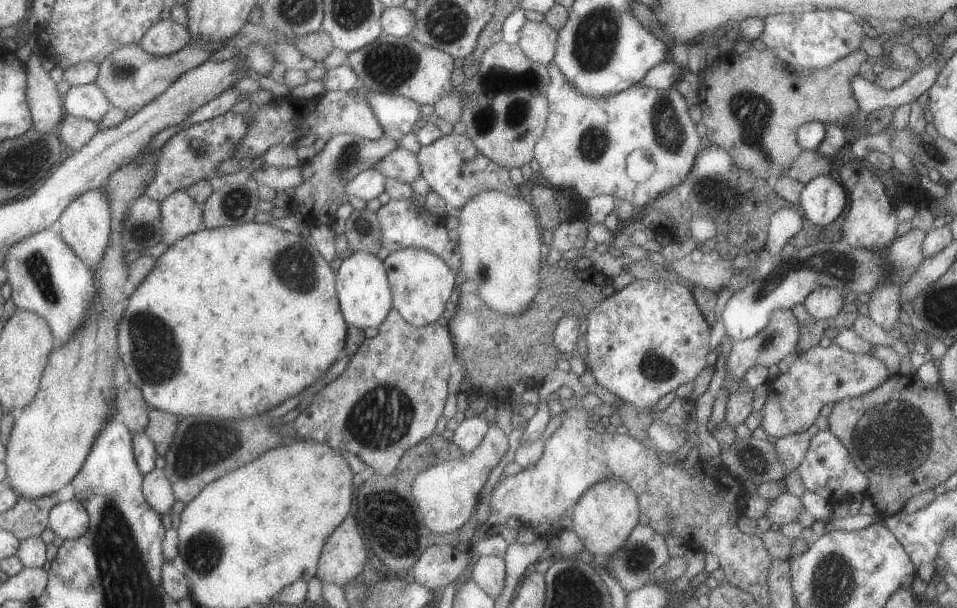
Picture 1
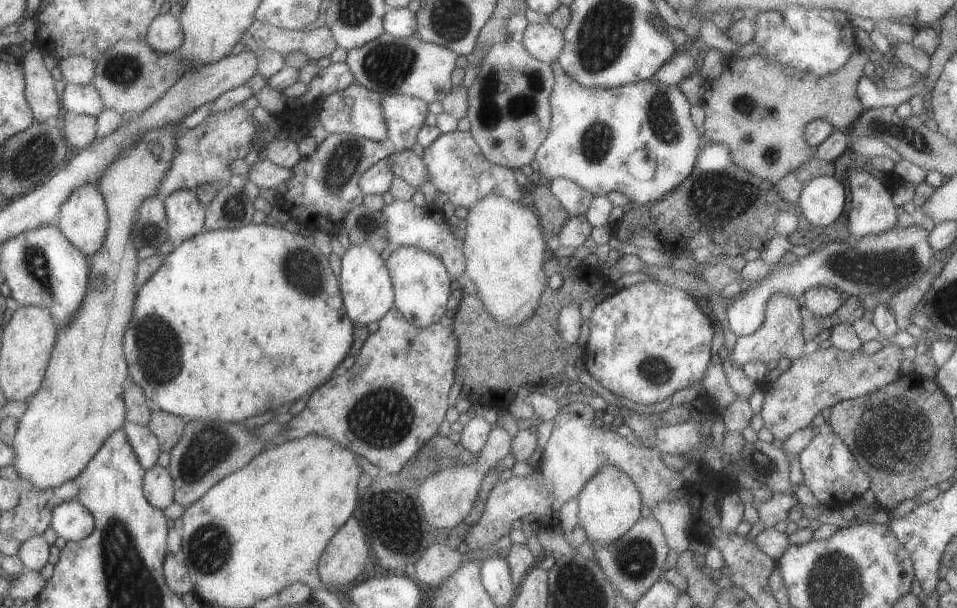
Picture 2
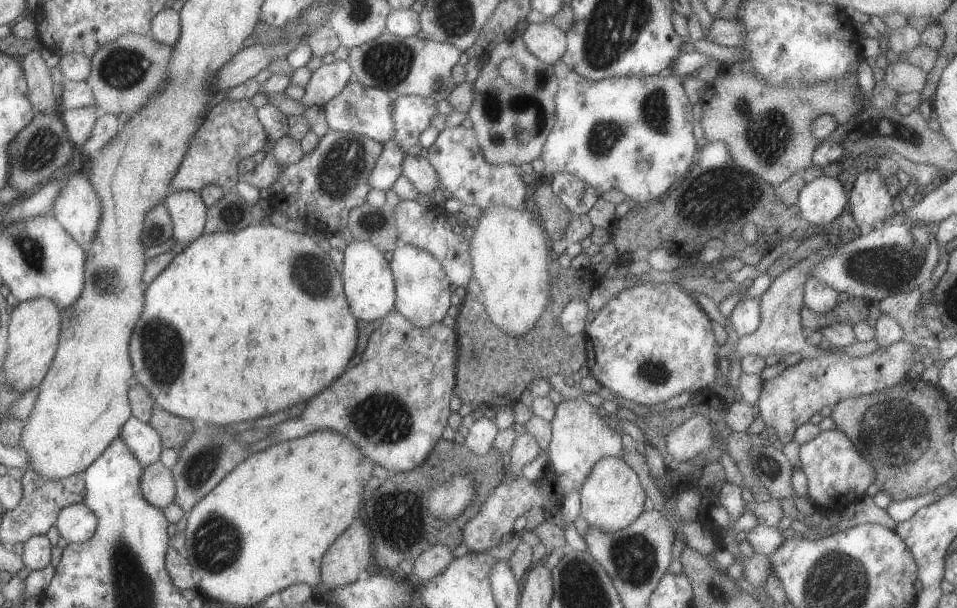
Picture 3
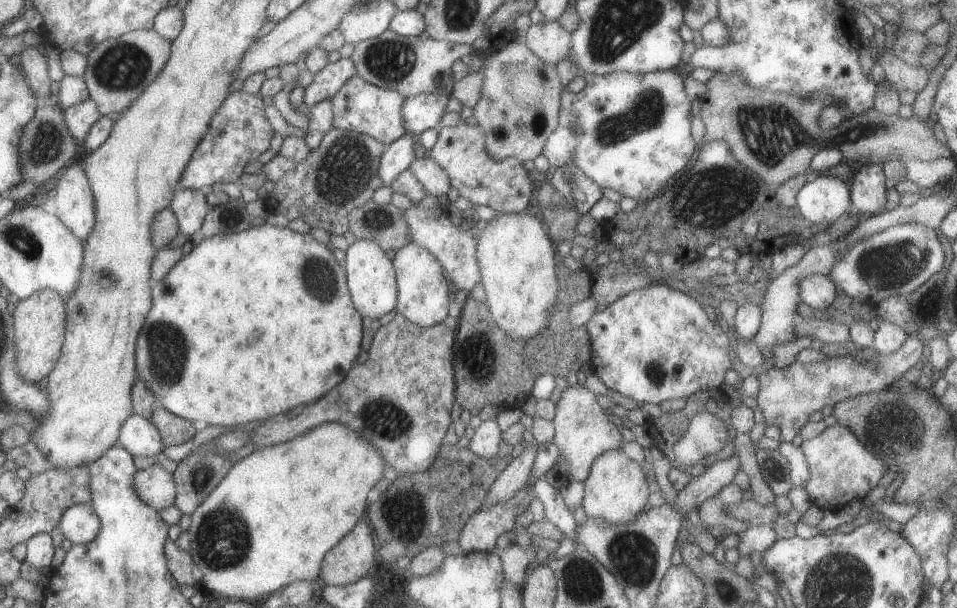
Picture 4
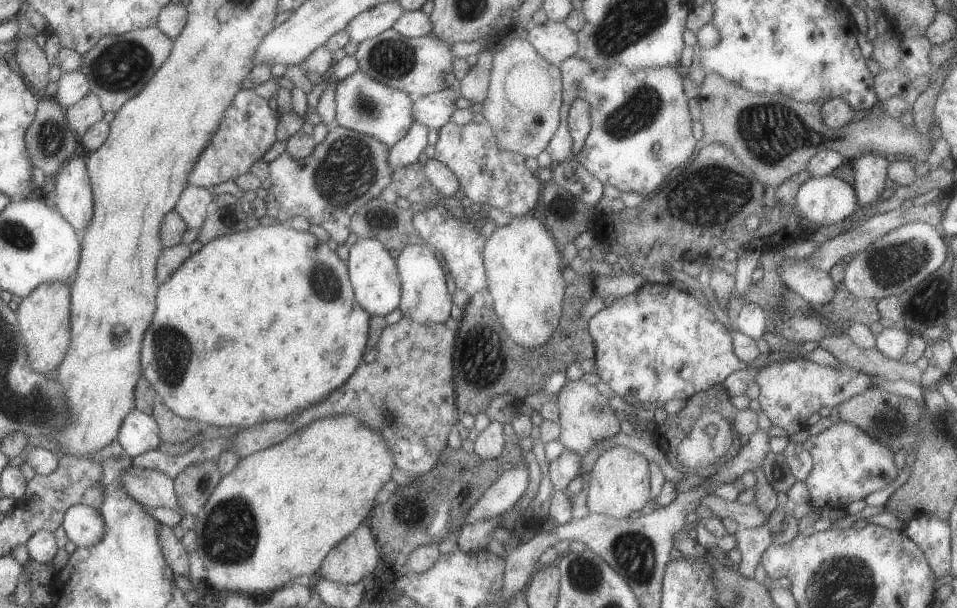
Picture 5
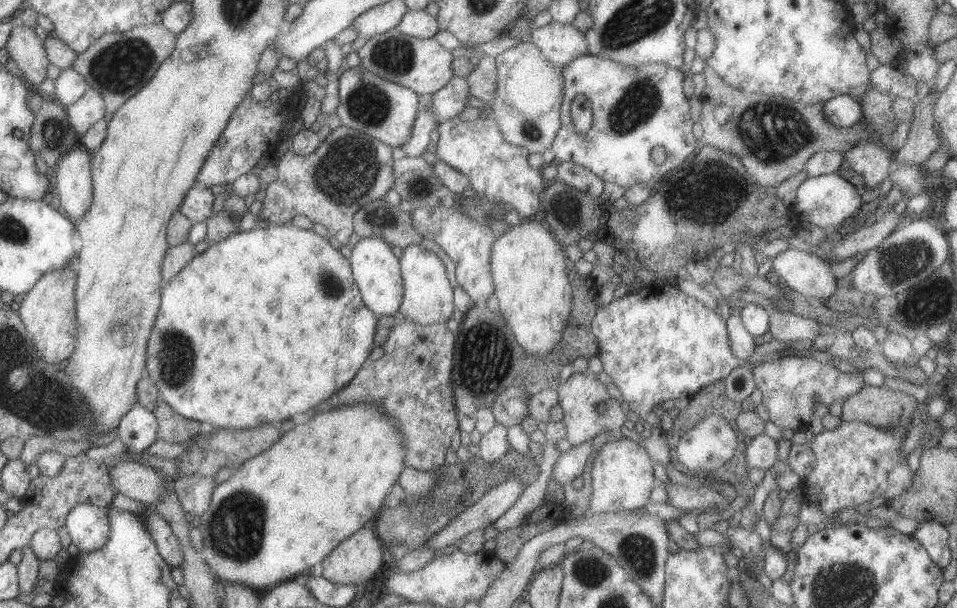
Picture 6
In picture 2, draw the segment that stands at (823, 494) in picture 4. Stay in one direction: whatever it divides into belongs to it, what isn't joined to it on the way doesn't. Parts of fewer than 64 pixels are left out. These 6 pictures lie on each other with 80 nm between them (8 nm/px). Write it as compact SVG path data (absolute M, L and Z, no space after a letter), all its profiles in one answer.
M833 431L813 435L809 444L798 454L802 482L818 503L829 509L840 509L851 504L870 486L870 476L854 459L846 442Z

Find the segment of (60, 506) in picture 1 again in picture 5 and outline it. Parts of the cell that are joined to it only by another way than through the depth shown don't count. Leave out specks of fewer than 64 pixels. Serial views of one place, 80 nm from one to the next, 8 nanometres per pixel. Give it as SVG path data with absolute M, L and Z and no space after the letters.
M84 504L71 505L65 511L61 527L76 548L93 546L103 538L105 532L100 510Z

